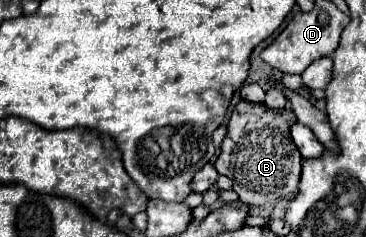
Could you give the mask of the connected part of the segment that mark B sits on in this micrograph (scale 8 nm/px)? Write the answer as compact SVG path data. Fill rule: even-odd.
M239 101L227 123L227 135L215 169L233 181L233 191L247 205L263 205L297 191L301 177L301 153L289 137L289 127L297 121L291 109L269 109L263 103Z

